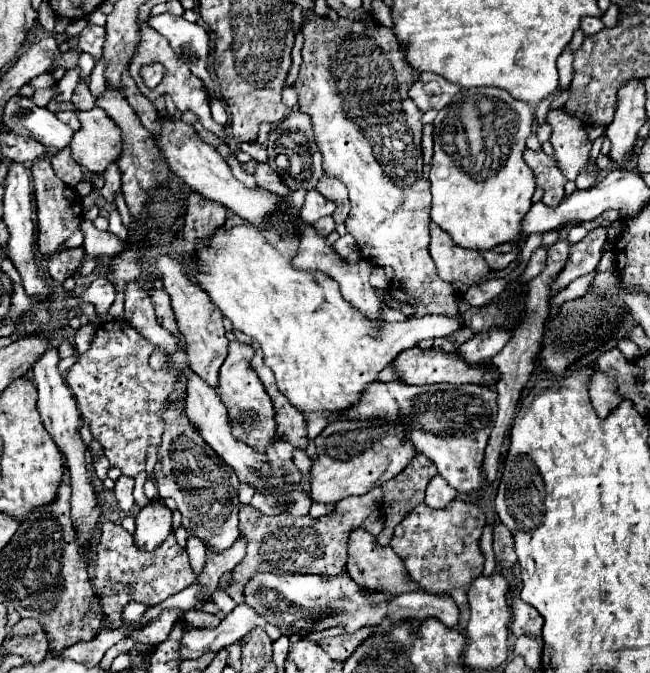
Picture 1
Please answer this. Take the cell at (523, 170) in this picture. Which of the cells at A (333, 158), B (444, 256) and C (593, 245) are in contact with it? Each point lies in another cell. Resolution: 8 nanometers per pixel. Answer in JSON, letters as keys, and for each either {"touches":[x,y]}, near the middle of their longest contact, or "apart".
{"A":{"touches":[431,199]},"B":{"touches":[452,240]},"C":"apart"}

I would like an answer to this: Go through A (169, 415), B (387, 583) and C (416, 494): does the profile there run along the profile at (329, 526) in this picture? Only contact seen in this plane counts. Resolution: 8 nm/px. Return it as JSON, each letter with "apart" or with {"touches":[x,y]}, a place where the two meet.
{"A":{"touches":[238,521]},"B":{"touches":[347,547]},"C":{"touches":[382,497]}}

